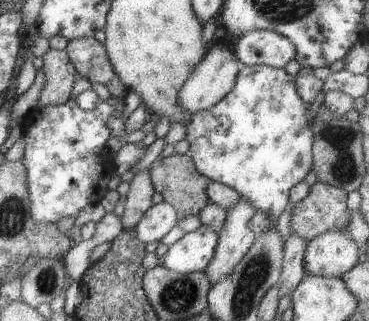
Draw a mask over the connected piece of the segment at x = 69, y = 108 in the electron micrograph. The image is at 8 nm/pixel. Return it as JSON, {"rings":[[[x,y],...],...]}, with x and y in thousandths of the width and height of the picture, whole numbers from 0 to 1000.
{"rings":[[[203,224],[203,259],[195,265],[190,302],[176,321],[160,327],[106,324],[95,346],[62,371],[65,461],[54,498],[68,514],[68,533],[73,536],[84,676],[100,695],[149,698],[171,676],[203,676],[225,645],[257,639],[290,601],[290,570],[309,545],[309,480],[287,455],[295,402],[285,396],[285,383],[301,364],[325,364],[333,352],[333,315],[276,296],[249,343],[228,346],[203,324],[203,302],[244,274],[252,274],[249,259]]]}

